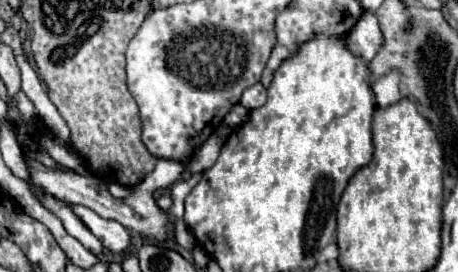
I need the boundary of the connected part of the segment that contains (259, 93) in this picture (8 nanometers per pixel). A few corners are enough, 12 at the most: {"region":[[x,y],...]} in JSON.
{"region":[[261,82],[249,86],[241,96],[247,110],[263,106],[267,90]]}

